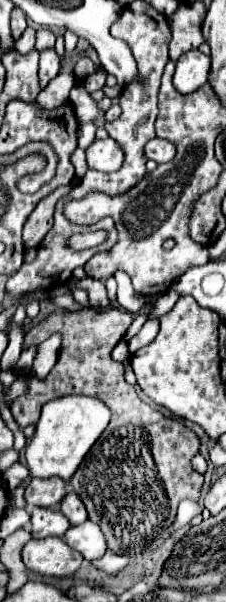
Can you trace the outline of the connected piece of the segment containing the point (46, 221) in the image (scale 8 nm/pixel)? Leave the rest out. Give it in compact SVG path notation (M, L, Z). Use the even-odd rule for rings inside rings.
M73 183L57 187L53 193L49 193L41 203L33 209L29 215L27 223L23 227L23 243L25 249L37 248L49 229L53 227L53 213L55 213L55 203L65 197L73 189Z

